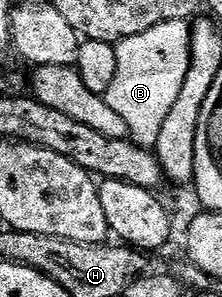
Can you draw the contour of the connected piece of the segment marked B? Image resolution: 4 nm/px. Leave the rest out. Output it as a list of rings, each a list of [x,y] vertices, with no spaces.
[[[170,20],[161,22],[145,34],[130,36],[115,44],[115,57],[117,58],[117,74],[113,78],[113,86],[105,89],[105,99],[109,106],[121,118],[125,118],[130,139],[142,148],[154,149],[157,138],[161,134],[161,126],[165,126],[165,118],[169,118],[169,112],[173,110],[173,104],[181,94],[181,88],[185,86],[185,74],[189,74],[191,65],[191,24],[185,20]]]

